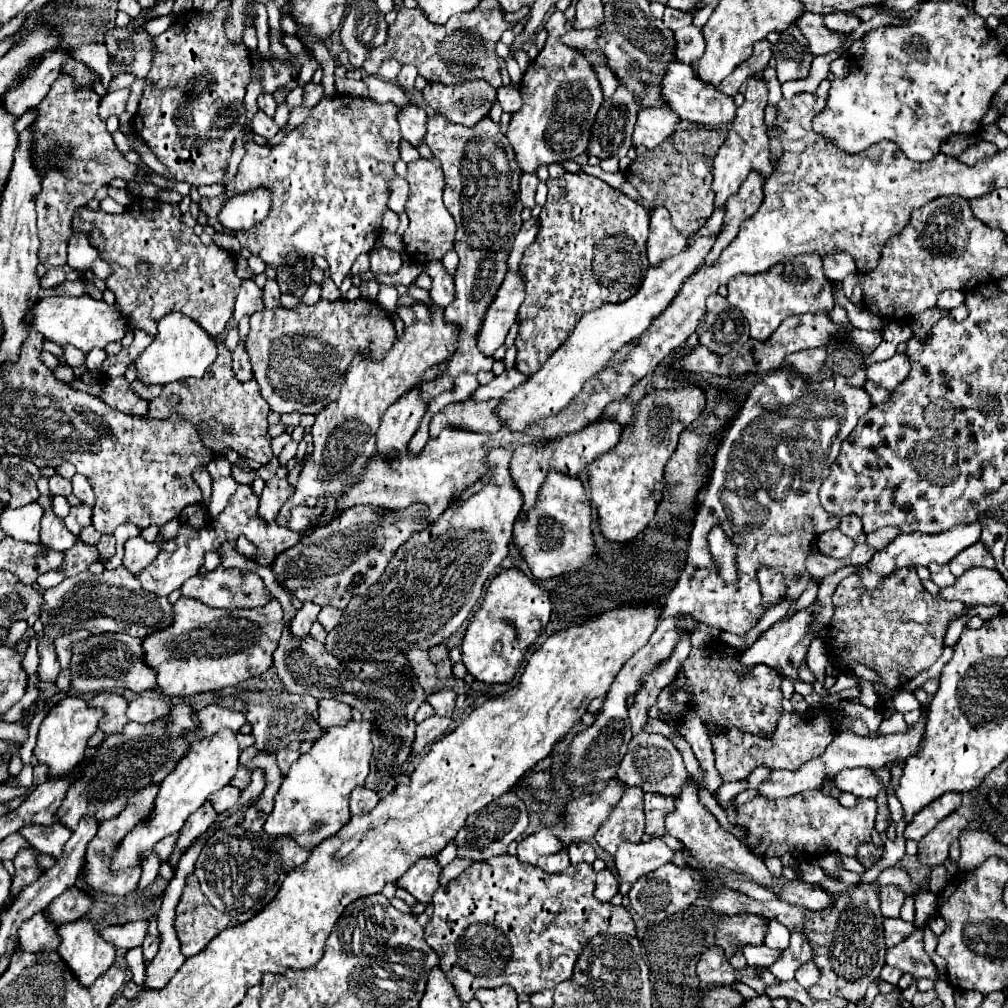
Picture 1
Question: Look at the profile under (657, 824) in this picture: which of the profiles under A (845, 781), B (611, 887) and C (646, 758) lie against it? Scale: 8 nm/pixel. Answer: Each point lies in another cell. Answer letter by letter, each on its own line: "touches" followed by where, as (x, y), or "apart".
A: apart
B: apart
C: touches (661, 794)

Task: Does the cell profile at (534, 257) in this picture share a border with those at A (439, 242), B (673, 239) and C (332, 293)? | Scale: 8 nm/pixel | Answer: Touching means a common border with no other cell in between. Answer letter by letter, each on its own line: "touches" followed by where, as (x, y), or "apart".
A: apart
B: touches (647, 238)
C: apart

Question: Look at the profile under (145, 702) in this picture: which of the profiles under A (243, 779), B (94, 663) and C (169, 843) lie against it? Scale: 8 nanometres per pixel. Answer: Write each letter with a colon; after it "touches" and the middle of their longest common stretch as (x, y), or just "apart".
A: apart
B: touches (145, 691)
C: apart

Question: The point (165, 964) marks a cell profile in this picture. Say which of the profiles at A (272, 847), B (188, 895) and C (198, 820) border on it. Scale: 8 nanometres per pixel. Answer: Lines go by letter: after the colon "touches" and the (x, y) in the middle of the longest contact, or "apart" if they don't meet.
A: touches (199, 854)
B: touches (175, 914)
C: touches (188, 849)

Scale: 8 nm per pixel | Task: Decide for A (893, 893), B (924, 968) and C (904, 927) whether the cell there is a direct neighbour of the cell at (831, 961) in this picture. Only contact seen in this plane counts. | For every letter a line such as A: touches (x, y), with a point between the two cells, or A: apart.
A: touches (879, 903)
B: touches (884, 955)
C: touches (883, 933)

